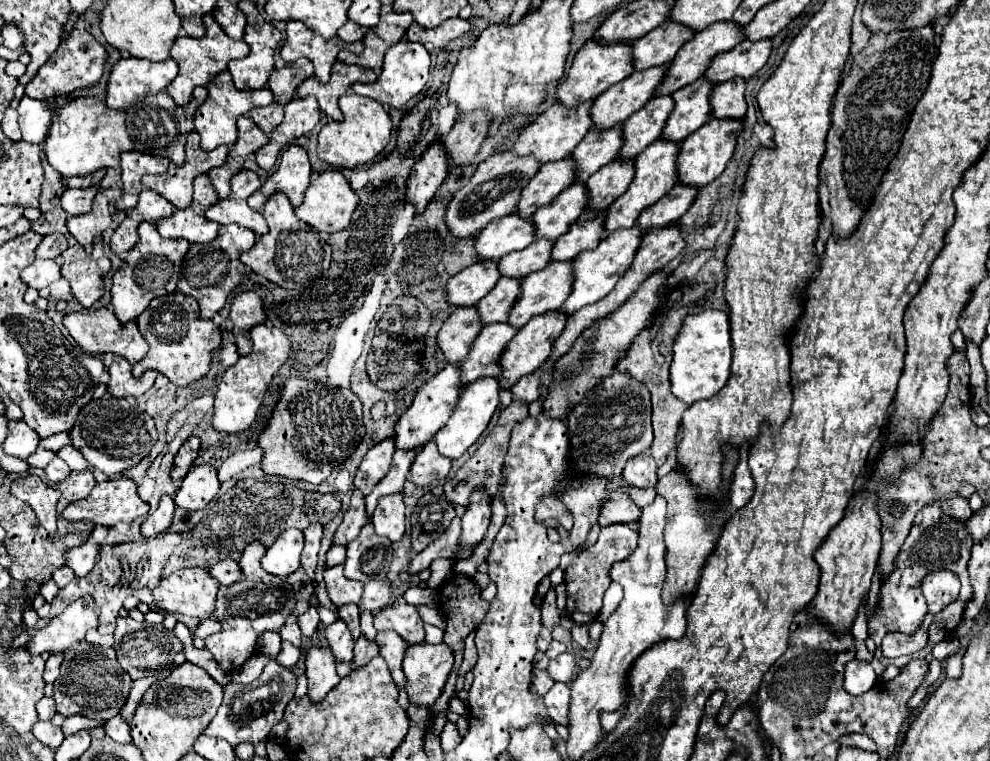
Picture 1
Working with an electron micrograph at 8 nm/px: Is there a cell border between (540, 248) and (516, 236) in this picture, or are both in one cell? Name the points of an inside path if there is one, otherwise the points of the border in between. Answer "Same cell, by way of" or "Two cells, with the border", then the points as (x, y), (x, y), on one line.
Two cells, with the border (498, 262), (502, 259), (502, 256), (505, 256), (510, 252), (523, 250), (524, 248), (526, 248), (526, 246), (529, 246), (537, 237)

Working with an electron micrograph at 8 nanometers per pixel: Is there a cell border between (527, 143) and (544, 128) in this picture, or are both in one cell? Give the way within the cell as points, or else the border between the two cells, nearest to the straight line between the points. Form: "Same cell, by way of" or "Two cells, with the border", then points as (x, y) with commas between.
Same cell, by way of (530, 139)

